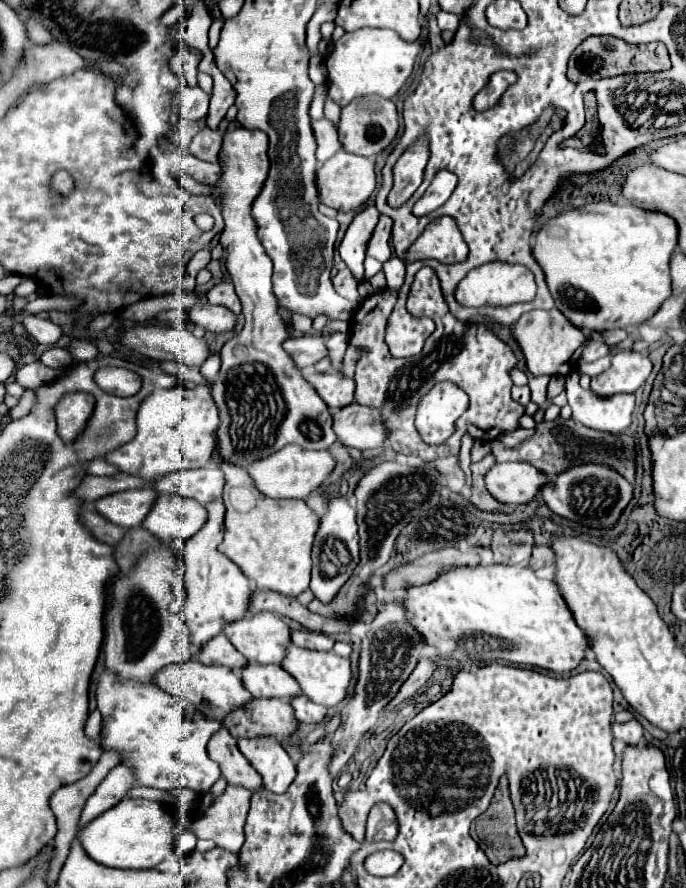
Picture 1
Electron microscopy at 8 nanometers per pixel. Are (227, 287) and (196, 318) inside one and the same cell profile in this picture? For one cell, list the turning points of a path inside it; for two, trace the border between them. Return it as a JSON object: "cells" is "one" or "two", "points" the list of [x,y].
{"cells":"two","points":[[206,301],[212,305],[225,306],[225,308],[232,310],[232,313],[238,315]]}

